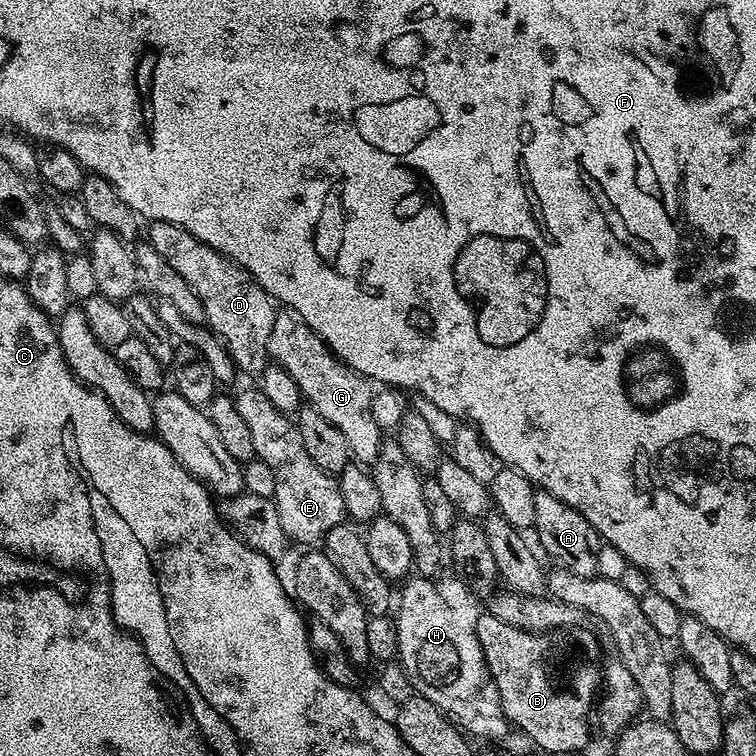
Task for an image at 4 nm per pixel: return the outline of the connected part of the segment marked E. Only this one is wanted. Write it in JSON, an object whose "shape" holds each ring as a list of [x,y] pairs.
{"shape":[[[259,387],[244,388],[240,393],[235,393],[234,399],[238,414],[242,414],[242,422],[246,422],[246,426],[250,430],[250,442],[254,442],[254,450],[259,463],[264,463],[272,471],[273,493],[271,492],[271,495],[276,501],[276,509],[278,510],[278,518],[282,522],[282,530],[288,536],[289,541],[296,543],[297,540],[300,544],[308,544],[304,546],[315,545],[312,544],[315,540],[316,543],[323,541],[327,532],[334,530],[334,526],[343,524],[346,520],[337,477],[331,472],[324,472],[318,466],[314,466],[310,454],[306,454],[306,446],[302,446],[300,429],[285,413],[277,410],[274,402],[270,402],[270,398],[266,398],[266,394],[261,392]]]}

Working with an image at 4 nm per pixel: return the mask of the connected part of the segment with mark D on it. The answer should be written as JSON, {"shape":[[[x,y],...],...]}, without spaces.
{"shape":[[[151,221],[147,225],[147,243],[154,246],[158,254],[182,276],[184,281],[198,294],[202,302],[204,320],[213,335],[217,337],[228,351],[229,358],[241,373],[259,374],[269,363],[268,343],[270,330],[274,330],[277,305],[257,280],[249,272],[239,268],[227,256],[215,252],[206,246],[194,234],[174,226],[174,222]]]}

